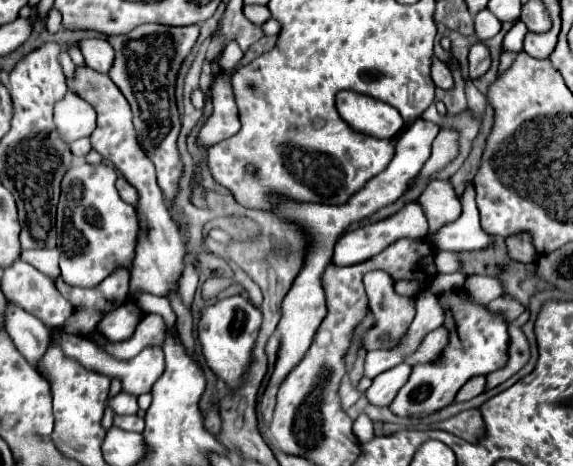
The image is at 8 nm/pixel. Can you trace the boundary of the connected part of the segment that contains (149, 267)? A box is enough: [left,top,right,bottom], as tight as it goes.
[69,69,187,297]

